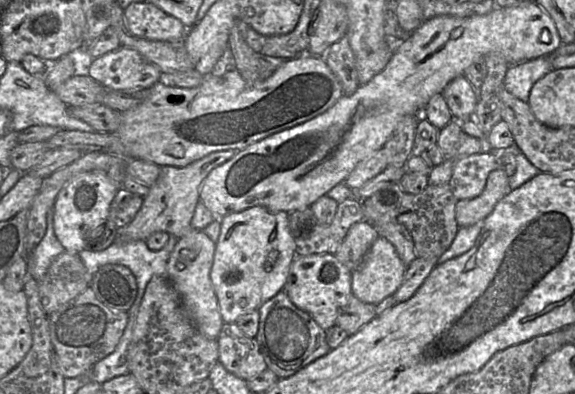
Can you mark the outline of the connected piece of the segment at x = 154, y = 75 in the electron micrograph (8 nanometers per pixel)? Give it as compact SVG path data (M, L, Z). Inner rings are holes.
M123 46L94 58L89 76L105 89L112 90L147 90L165 80L157 66L136 50Z

